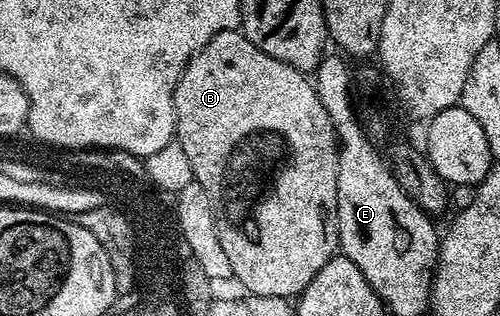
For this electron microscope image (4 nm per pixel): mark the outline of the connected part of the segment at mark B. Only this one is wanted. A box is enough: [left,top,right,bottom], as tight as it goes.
[174,28,340,297]

